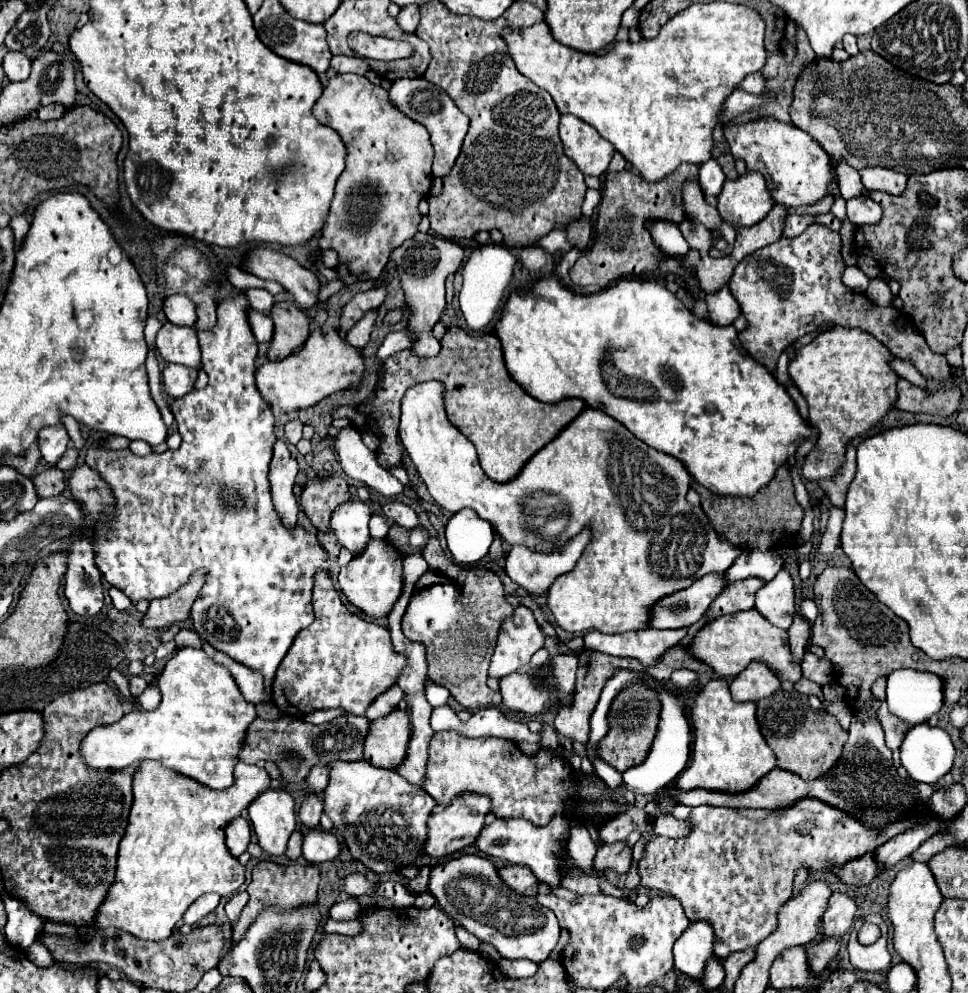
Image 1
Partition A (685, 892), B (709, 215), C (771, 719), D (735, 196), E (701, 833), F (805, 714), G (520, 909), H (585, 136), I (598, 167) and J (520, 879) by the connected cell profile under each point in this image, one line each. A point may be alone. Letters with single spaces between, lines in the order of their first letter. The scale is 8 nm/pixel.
A E
B
C F
D
G
H I
J

